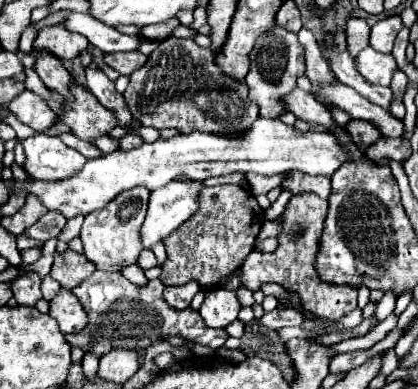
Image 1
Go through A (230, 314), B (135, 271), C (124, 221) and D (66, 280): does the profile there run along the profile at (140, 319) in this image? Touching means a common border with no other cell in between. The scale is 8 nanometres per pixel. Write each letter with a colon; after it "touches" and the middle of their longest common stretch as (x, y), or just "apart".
A: touches (206, 323)
B: touches (133, 282)
C: touches (108, 270)
D: touches (87, 276)

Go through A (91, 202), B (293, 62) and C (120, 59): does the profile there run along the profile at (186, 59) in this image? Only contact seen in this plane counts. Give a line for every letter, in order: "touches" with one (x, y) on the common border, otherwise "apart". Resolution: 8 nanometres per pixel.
A: touches (219, 133)
B: touches (250, 99)
C: touches (140, 67)

